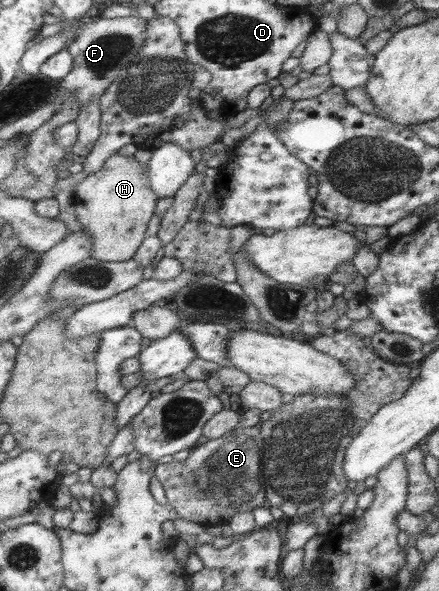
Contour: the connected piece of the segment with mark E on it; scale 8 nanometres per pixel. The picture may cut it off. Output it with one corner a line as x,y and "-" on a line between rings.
238,423
232,431
190,448
184,461
156,465
153,476
161,483
166,504
170,504
178,518
196,522
200,527
215,526
226,523
235,513
264,505
259,428
259,424
246,427

